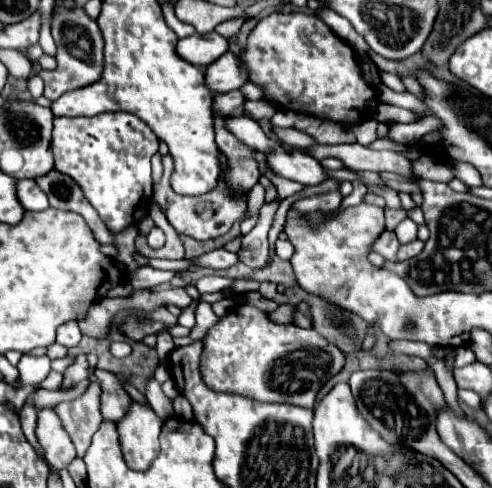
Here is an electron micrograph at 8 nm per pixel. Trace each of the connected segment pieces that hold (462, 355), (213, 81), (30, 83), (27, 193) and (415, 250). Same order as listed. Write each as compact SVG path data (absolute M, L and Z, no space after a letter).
M461 346L457 348L455 357L455 367L464 367L476 360L476 357L469 346Z
M225 52L209 68L205 68L205 86L215 94L237 90L247 82L245 72L239 70L239 58L233 52Z
M39 75L29 77L27 80L27 90L31 92L33 100L37 100L44 91L44 82Z
M29 178L19 180L17 198L21 198L21 206L25 206L25 210L45 210L45 208L49 208L49 198L37 186L37 182L29 180Z
M415 240L415 242L409 242L409 244L403 244L403 246L399 246L399 250L397 250L397 260L413 258L413 256L417 256L421 250L423 250L423 242L421 242L421 240Z

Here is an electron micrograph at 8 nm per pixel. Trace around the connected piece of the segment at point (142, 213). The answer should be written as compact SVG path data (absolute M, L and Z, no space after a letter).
M105 112L97 116L59 116L53 120L51 150L55 154L55 170L65 172L77 184L111 234L119 234L129 226L137 226L149 212L153 182L151 156L159 148L159 140L149 126L129 112Z

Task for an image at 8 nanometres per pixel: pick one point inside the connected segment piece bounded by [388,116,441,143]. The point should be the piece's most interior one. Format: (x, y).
(404, 133)

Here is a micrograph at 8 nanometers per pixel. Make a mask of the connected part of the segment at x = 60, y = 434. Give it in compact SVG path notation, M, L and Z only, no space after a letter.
M43 408L37 416L35 436L41 446L45 446L45 458L55 468L65 468L75 458L75 446L69 434L63 430L59 416L51 408Z

